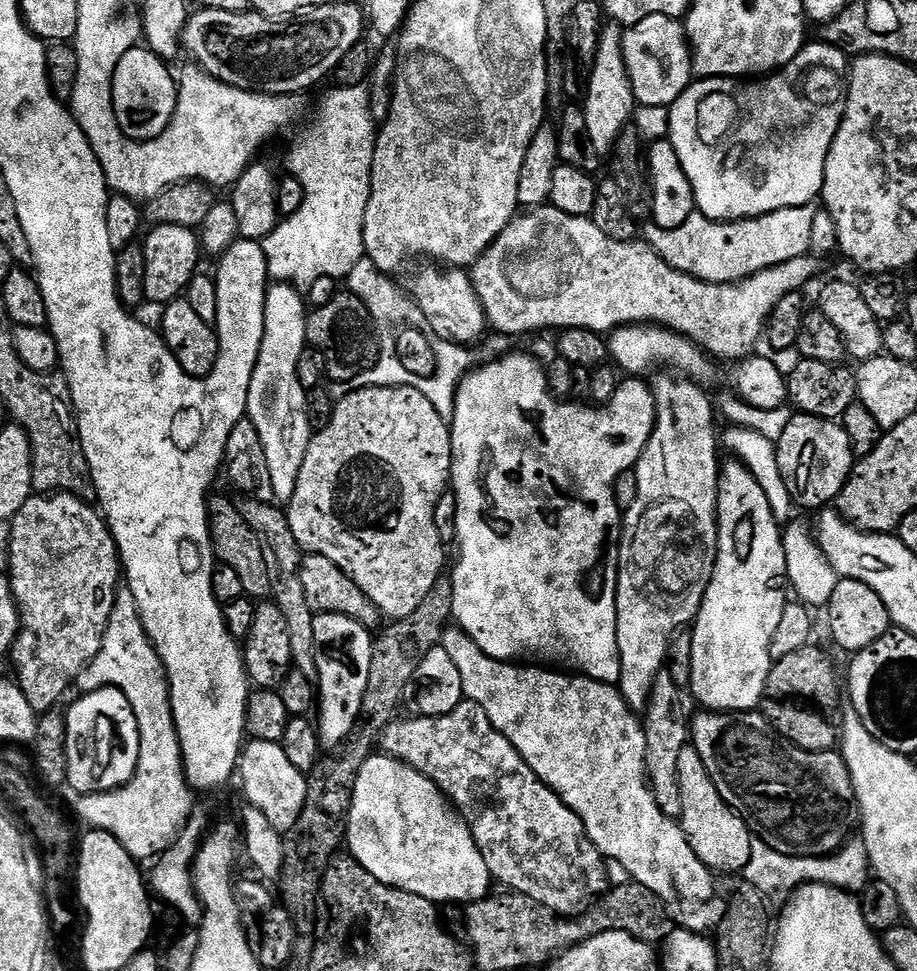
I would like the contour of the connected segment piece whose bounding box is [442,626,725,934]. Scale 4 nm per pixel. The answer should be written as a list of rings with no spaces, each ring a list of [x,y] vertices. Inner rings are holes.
[[[458,626],[444,629],[442,646],[446,654],[454,658],[454,666],[458,666],[465,697],[486,710],[486,718],[490,718],[493,726],[512,743],[514,750],[518,750],[526,766],[534,770],[548,789],[560,796],[560,801],[571,812],[580,816],[586,834],[600,851],[601,857],[622,862],[635,883],[654,890],[654,894],[658,894],[666,906],[673,925],[701,934],[707,933],[707,928],[712,930],[719,926],[725,911],[724,899],[718,894],[717,877],[711,868],[701,862],[698,854],[690,850],[679,823],[658,810],[658,802],[654,802],[654,794],[648,786],[648,774],[644,771],[644,725],[641,717],[625,702],[619,687],[564,670],[495,660],[487,656]]]

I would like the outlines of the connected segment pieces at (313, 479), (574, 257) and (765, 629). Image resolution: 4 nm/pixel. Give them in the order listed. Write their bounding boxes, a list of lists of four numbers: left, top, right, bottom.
[[286,386,452,621],[470,206,820,362],[690,458,788,712]]

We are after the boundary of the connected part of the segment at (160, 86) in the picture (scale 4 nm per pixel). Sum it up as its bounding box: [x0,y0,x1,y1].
[112,46,178,140]

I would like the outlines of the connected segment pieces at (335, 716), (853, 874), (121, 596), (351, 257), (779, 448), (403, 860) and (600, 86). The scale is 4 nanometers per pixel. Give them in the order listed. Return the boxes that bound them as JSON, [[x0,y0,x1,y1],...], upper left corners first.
[[314,612,373,750],[743,837,870,895],[74,586,194,861],[264,84,378,290],[775,415,858,510],[346,754,494,906],[582,22,637,158]]

